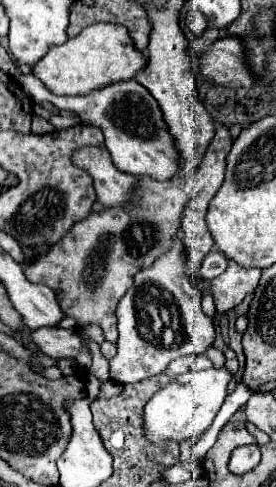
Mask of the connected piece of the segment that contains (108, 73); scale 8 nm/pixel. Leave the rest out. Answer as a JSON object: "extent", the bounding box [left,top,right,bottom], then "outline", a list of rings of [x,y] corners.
{"extent":[31,23,147,95],"outline":[[[93,23],[67,43],[51,47],[31,73],[37,75],[53,95],[87,95],[111,83],[131,81],[143,67],[147,67],[147,57],[131,43],[129,31],[123,25]]]}

